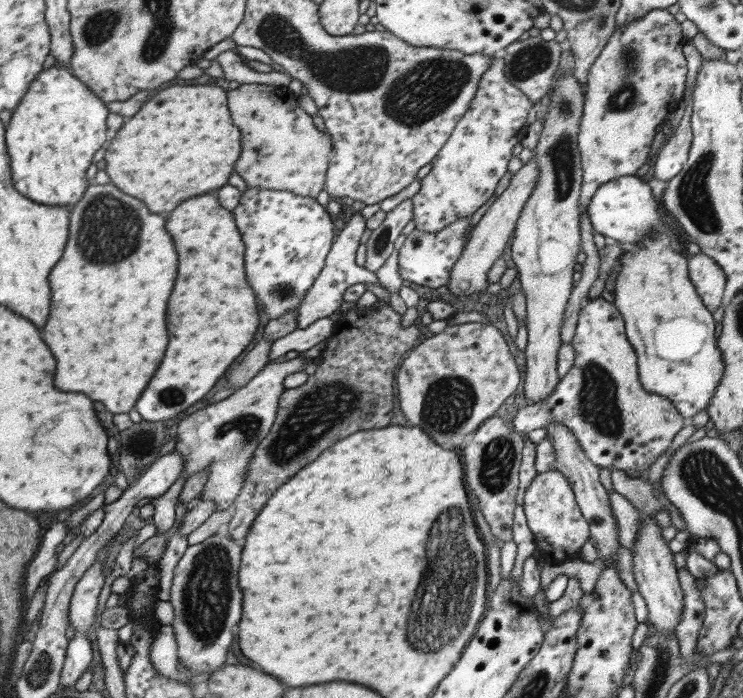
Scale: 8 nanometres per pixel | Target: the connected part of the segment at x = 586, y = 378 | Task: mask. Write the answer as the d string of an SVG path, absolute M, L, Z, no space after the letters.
M603 297L586 301L578 313L571 342L575 352L572 368L560 379L553 394L541 402L520 409L512 420L513 430L528 433L550 424L564 424L574 433L586 456L596 465L623 470L629 477L646 476L648 468L671 445L672 439L687 424L671 400L644 390L639 379L637 354L627 339L625 322L613 302Z

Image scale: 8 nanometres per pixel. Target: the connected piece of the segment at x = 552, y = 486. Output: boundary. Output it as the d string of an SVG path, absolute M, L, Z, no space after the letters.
M554 469L549 470L548 472L537 473L532 479L530 486L526 489L522 505L528 526L535 536L536 547L540 548L540 550L546 550L546 552L540 554L545 562L564 562L578 556L584 543L588 540L588 537L590 537L589 524L576 502L570 481L562 472L558 469Z

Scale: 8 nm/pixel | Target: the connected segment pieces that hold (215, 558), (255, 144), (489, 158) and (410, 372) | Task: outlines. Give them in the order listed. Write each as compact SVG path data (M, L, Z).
M214 534L189 546L174 569L169 599L174 607L171 626L178 645L178 662L194 675L214 672L227 659L234 640L232 630L242 614L242 592L238 588L240 552L242 548L231 536Z
M239 84L228 91L228 108L234 124L242 132L242 154L236 162L236 172L248 187L285 190L298 196L315 198L326 187L326 174L334 156L329 133L322 133L312 123L312 117L300 107L298 97L288 87L266 84Z
M491 58L470 106L432 160L428 174L422 179L422 187L411 200L414 203L416 230L433 234L453 222L474 215L494 196L500 179L506 175L514 146L525 137L528 126L526 116L533 102L510 84L504 67L503 58Z
M467 322L463 324L448 325L442 332L433 335L431 338L427 338L422 341L417 347L414 347L406 354L406 357L401 362L400 371L396 374L396 386L398 386L398 402L400 402L400 410L403 411L406 420L412 424L412 426L420 426L432 440L436 440L438 444L446 444L446 446L460 446L464 440L467 439L477 431L477 428L486 423L496 414L496 410L500 410L500 406L508 400L509 396L512 396L520 384L520 370L514 361L514 356L510 353L510 348L502 335L502 332L492 325L492 323L480 323L480 322Z

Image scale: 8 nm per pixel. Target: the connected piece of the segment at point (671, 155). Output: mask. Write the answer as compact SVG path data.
M694 86L684 90L682 98L685 103L684 115L676 131L665 141L665 144L660 148L660 152L658 152L653 179L670 181L682 171L688 161L693 139L691 129L693 90Z

